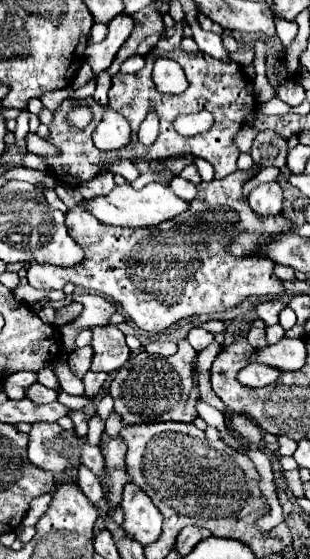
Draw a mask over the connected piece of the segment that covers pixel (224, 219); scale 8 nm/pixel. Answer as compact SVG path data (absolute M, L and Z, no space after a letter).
M254 166L254 168L250 168L250 170L236 170L234 174L222 178L222 180L200 182L200 184L198 184L198 194L196 194L196 198L190 202L186 214L178 214L178 218L172 218L170 222L162 222L162 224L158 224L158 226L146 226L146 228L112 228L112 226L106 226L106 224L98 222L98 220L96 220L92 214L88 214L86 210L78 210L78 208L68 210L68 214L66 214L66 226L68 226L70 236L82 246L82 250L84 250L84 254L86 254L86 256L84 256L84 262L78 264L78 266L72 266L72 268L54 268L54 266L48 266L48 264L32 264L30 270L28 270L28 274L26 274L28 284L34 286L34 288L54 288L54 290L62 290L68 282L72 282L72 284L76 284L76 286L84 286L84 288L88 288L88 290L96 290L96 292L104 294L108 300L118 302L120 308L126 312L126 316L130 316L132 322L134 322L138 328L142 328L142 330L146 330L146 332L152 332L152 334L158 334L160 330L172 326L172 324L178 322L180 318L190 318L190 316L198 316L198 314L212 314L212 312L220 312L220 310L224 310L224 308L231 308L240 304L240 302L242 302L244 298L248 298L248 296L278 296L278 294L282 294L282 292L284 292L284 282L276 278L276 274L274 274L274 266L276 266L276 264L270 262L270 258L266 258L266 256L262 256L262 254L250 254L250 256L246 256L246 258L234 258L234 254L230 254L230 240L234 238L234 234L258 232L258 234L270 234L270 236L274 236L274 234L294 232L294 224L290 222L288 216L276 214L276 216L272 216L272 218L260 218L260 214L254 214L254 212L250 210L250 204L246 202L246 196L244 196L244 184L250 182L250 180L256 176L256 168L262 168L262 166Z

